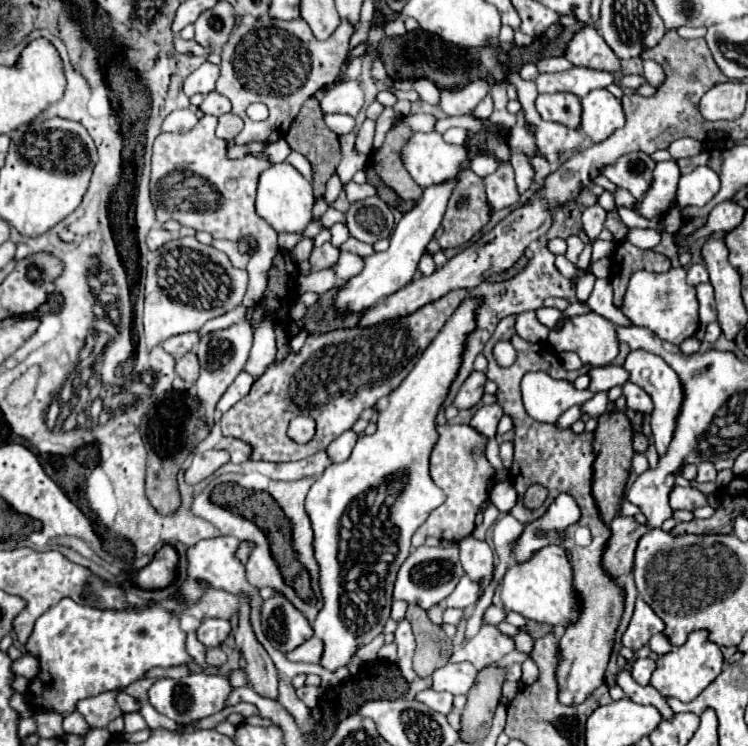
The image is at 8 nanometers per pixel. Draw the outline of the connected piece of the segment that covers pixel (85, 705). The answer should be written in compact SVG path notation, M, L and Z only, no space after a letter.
M118 690L112 692L102 692L98 696L92 698L84 698L76 704L76 710L86 718L86 722L90 724L90 728L108 728L108 724L122 716L122 710L116 702Z

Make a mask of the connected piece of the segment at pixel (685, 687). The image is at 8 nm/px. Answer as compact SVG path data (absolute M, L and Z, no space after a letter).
M692 632L684 646L678 646L672 652L658 658L650 684L664 696L674 696L682 702L690 702L722 672L722 664L724 660L720 648L714 642L710 642L704 632Z

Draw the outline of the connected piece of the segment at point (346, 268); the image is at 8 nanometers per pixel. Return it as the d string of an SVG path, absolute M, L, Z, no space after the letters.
M340 252L340 258L338 258L338 264L334 266L334 272L342 282L346 282L346 280L354 278L356 274L360 274L362 268L364 268L362 256L352 254L352 252Z

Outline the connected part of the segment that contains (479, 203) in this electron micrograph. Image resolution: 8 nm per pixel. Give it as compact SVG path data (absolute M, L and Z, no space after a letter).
M460 170L456 176L456 184L452 190L452 196L448 200L448 210L444 214L442 226L436 230L434 238L428 244L428 252L434 254L438 250L446 250L446 248L456 248L464 242L468 242L486 222L490 220L490 210L488 210L488 200L486 200L486 192L484 192L484 178L476 176L472 170Z

